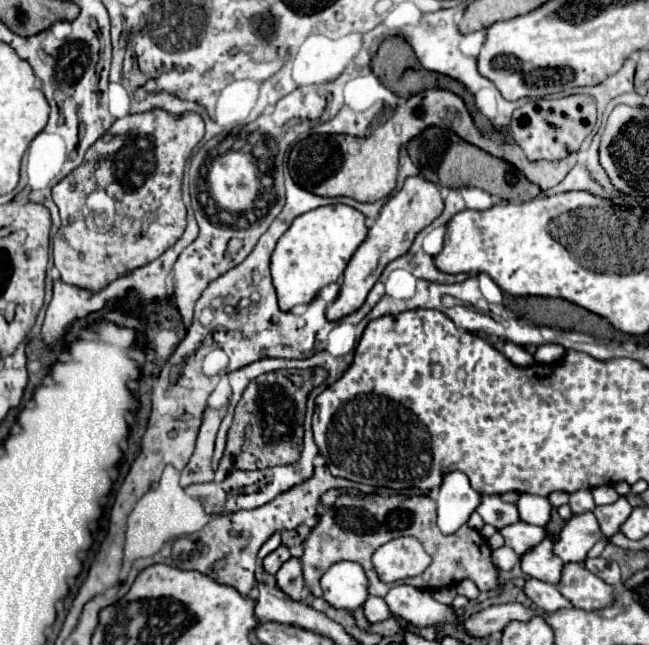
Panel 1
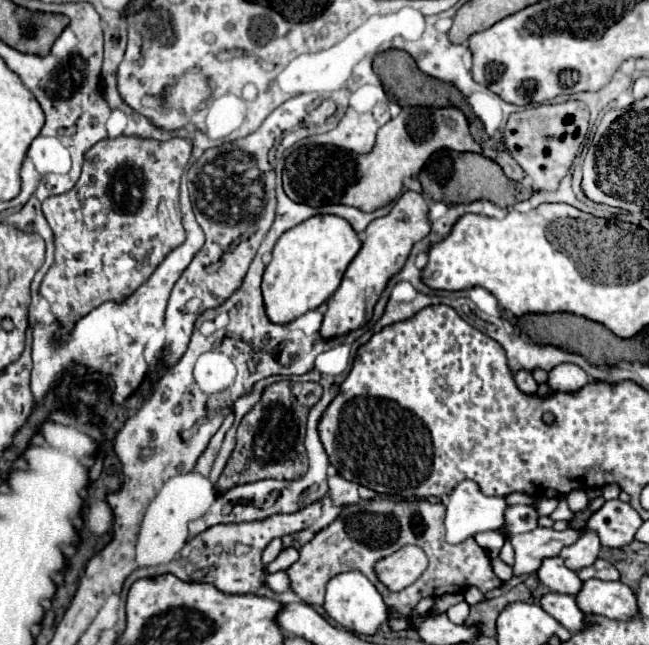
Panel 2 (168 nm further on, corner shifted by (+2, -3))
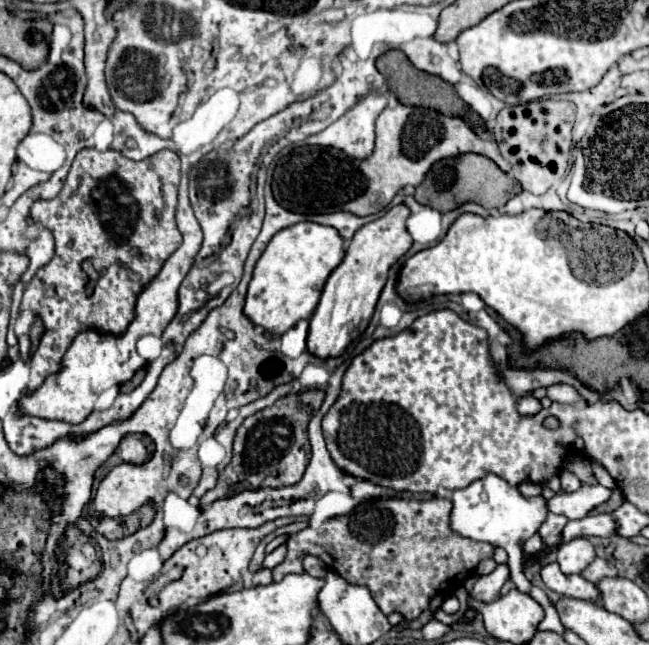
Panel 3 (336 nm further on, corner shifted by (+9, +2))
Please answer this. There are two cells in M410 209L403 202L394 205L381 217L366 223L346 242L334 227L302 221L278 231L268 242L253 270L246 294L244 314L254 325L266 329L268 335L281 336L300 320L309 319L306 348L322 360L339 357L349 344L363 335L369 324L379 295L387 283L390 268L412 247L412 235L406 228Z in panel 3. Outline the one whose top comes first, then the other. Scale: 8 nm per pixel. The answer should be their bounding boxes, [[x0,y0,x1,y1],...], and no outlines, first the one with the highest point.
[[306,202,412,360],[244,221,346,336]]

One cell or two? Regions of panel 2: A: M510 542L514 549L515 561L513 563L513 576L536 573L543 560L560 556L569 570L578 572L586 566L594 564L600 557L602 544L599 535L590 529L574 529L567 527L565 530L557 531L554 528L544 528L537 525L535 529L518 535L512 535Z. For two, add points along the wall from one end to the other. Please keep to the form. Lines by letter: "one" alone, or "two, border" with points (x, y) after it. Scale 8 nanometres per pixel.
A: two, border (584, 529), (579, 537), (559, 553), (560, 555)

